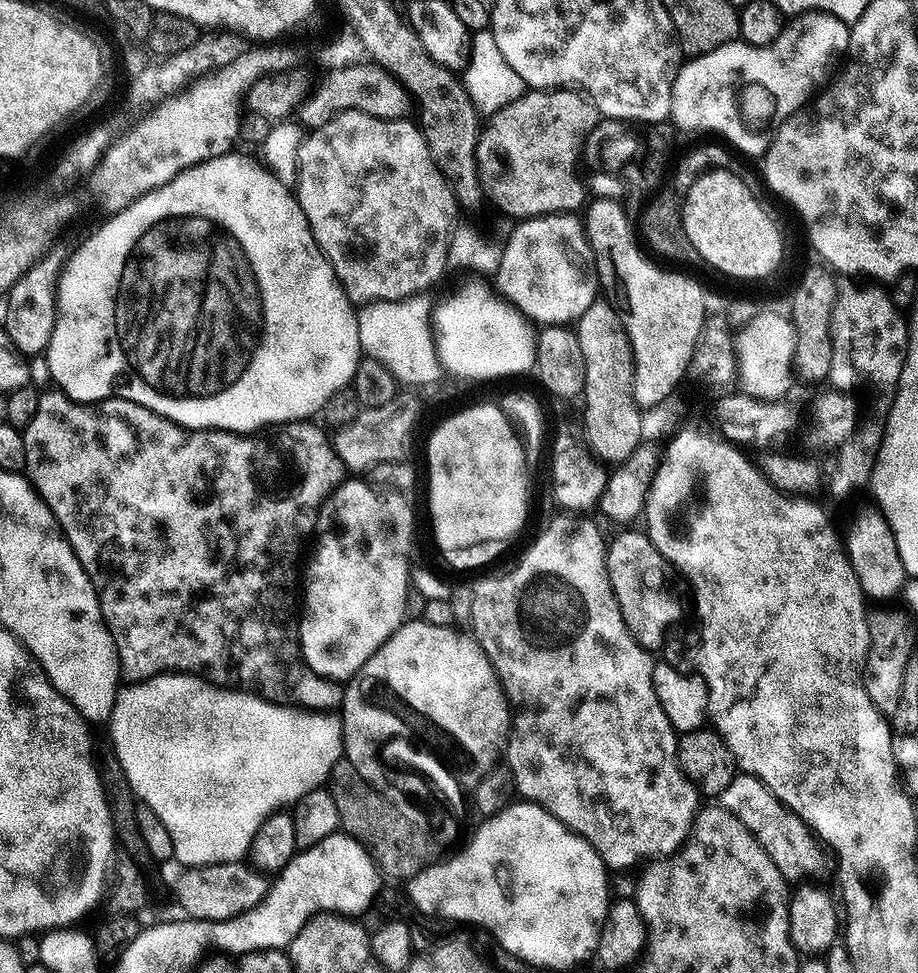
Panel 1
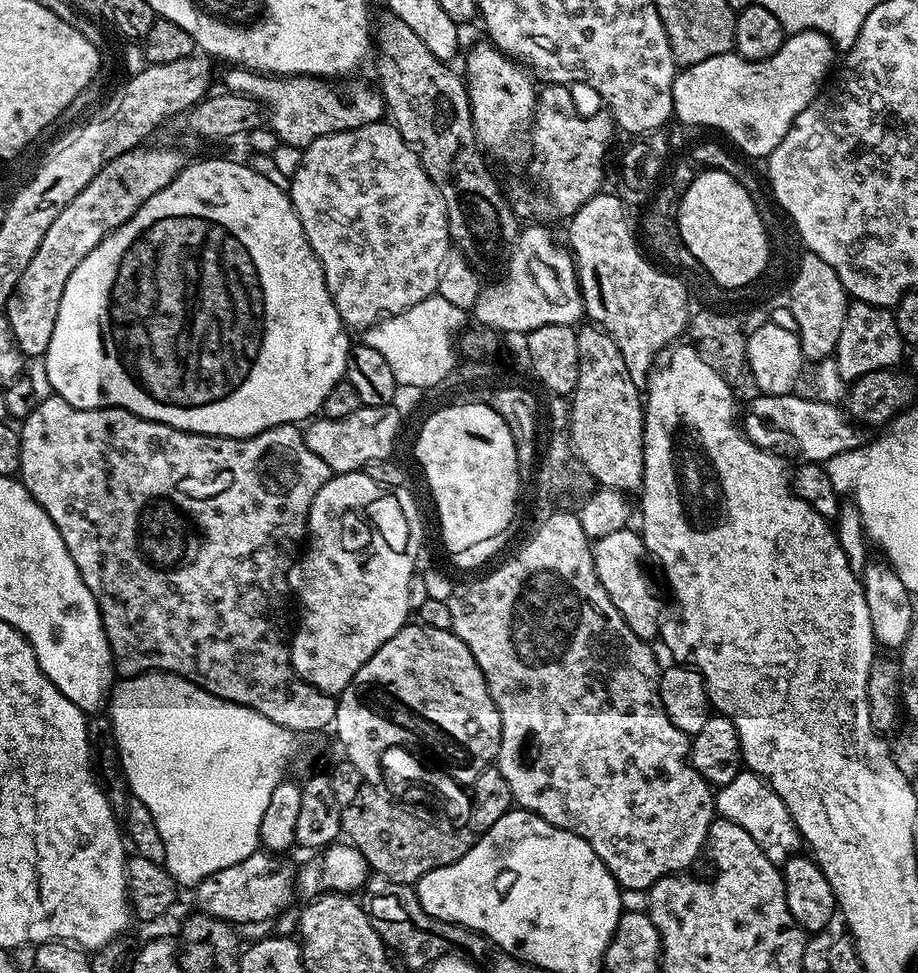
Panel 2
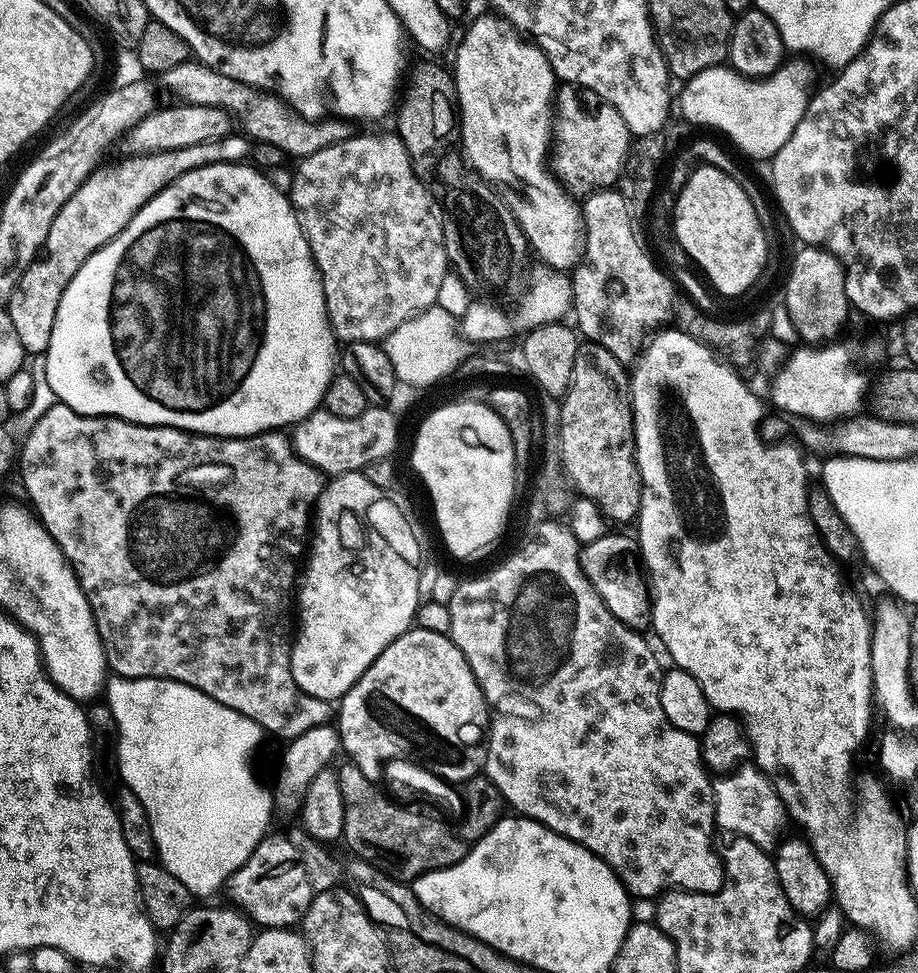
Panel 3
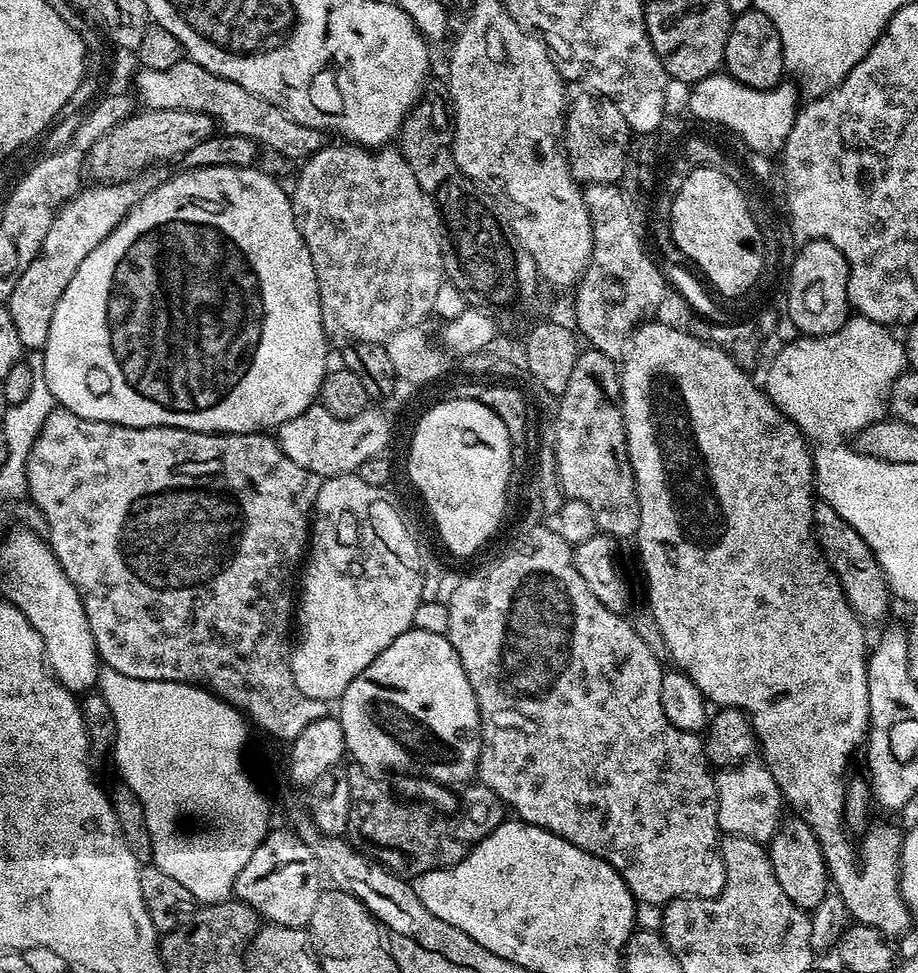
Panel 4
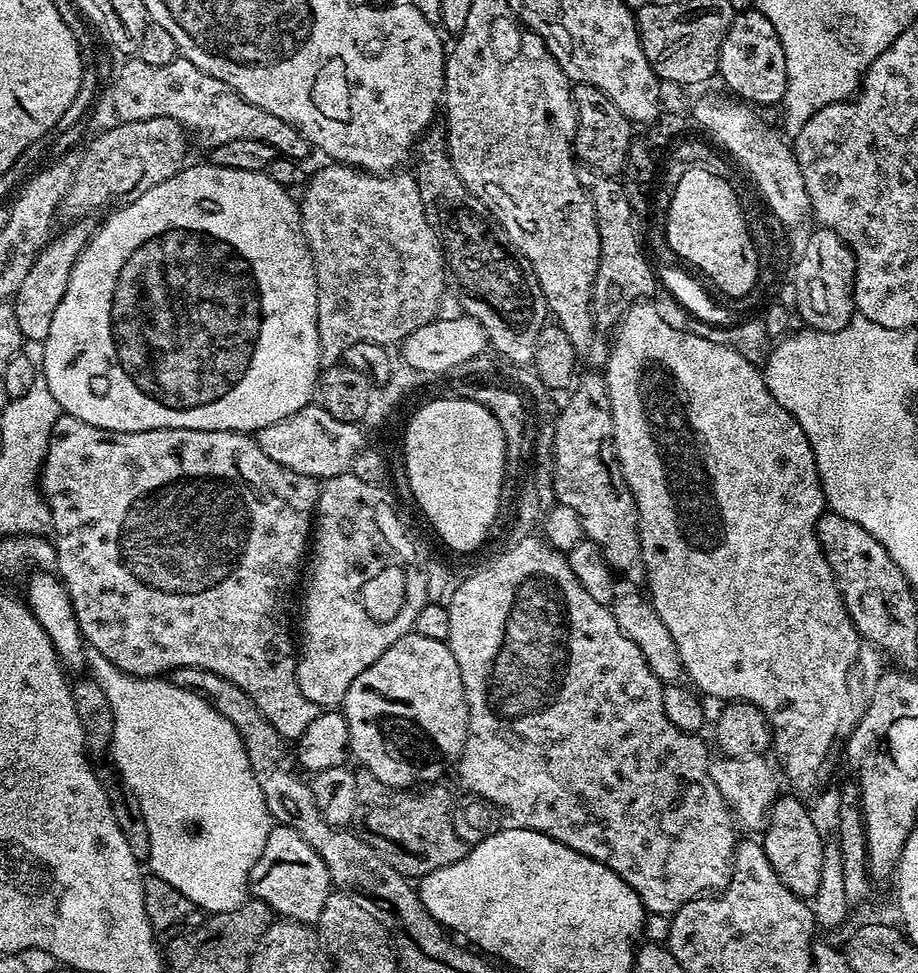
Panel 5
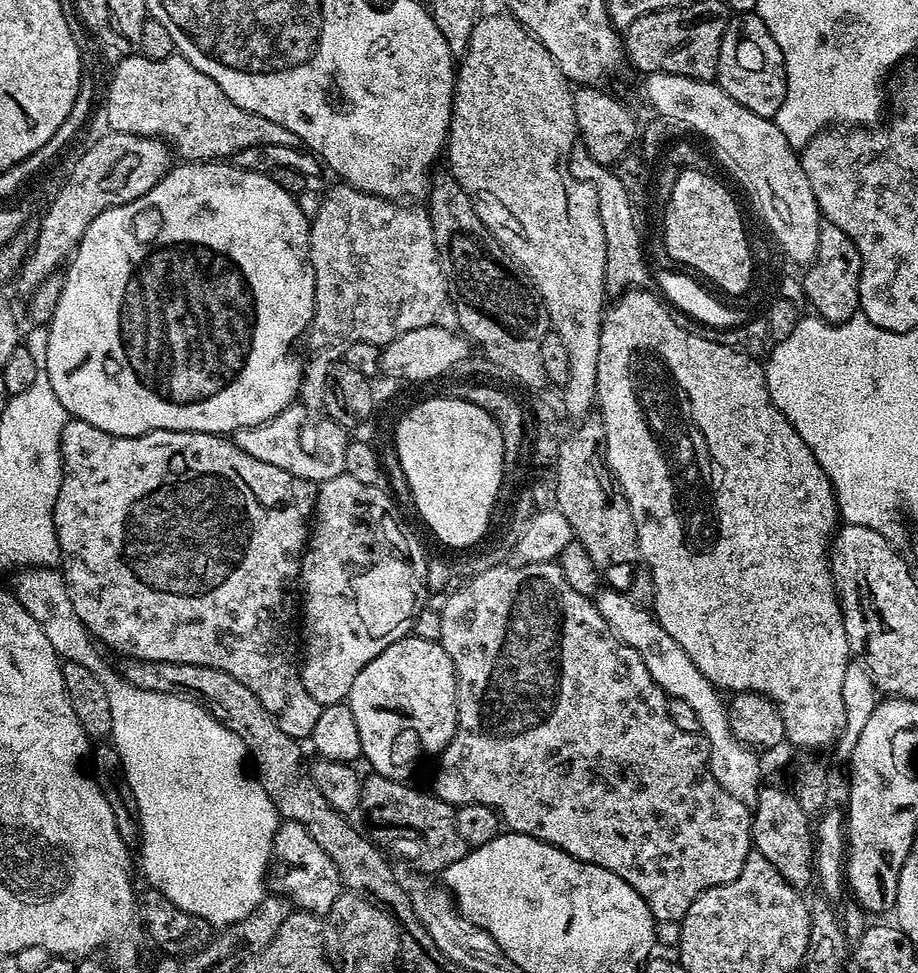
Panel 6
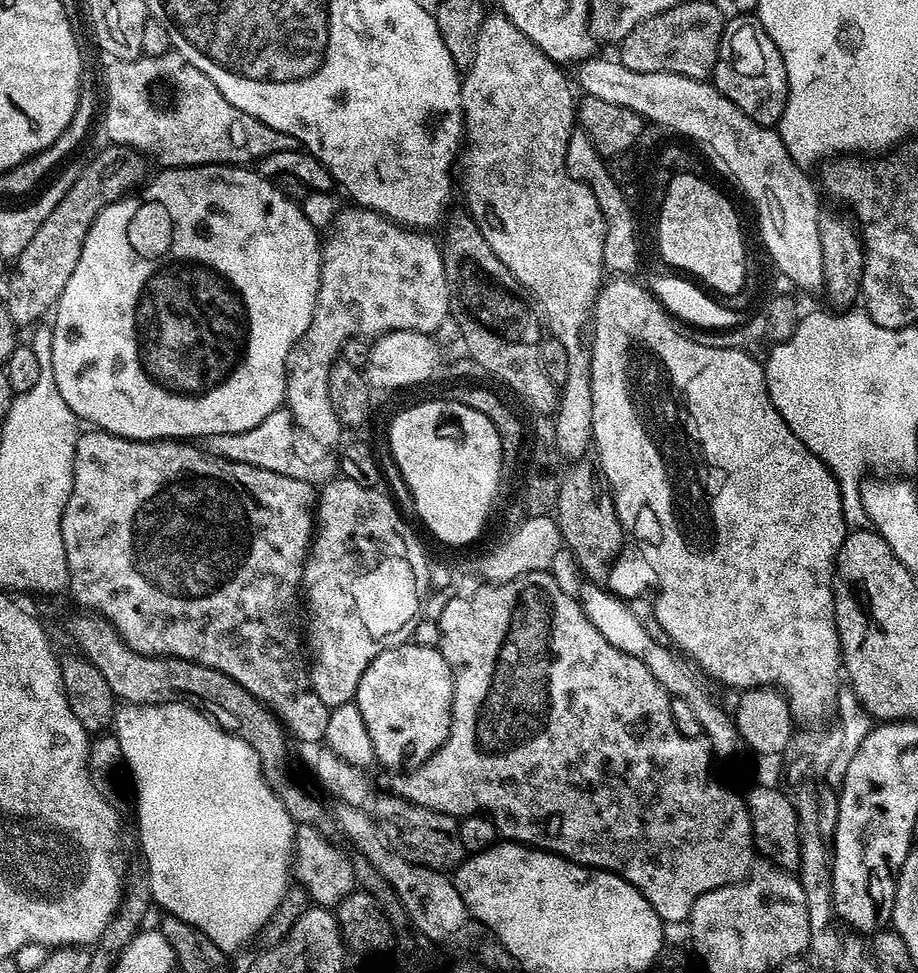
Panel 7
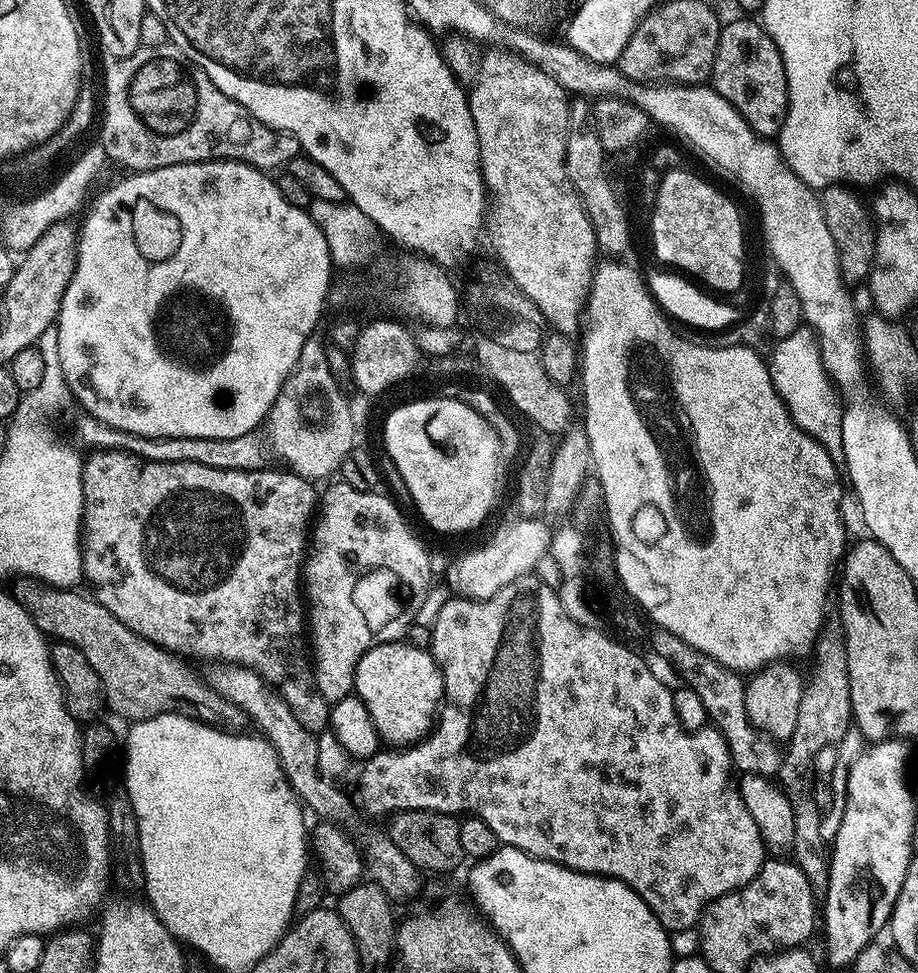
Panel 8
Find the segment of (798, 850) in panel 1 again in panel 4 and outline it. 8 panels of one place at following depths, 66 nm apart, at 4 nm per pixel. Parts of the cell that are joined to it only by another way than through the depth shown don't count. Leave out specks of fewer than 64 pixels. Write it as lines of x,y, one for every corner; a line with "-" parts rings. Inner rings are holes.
753,758
734,768
722,768
715,773
718,822
721,833
750,838
768,846
782,821
780,784
770,774
767,764

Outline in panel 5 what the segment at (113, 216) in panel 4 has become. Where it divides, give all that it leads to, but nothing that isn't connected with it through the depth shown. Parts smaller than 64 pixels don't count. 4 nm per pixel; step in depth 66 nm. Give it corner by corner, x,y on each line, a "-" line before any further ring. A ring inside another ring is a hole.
72,222
67,227
68,229
60,237
57,235
44,245
34,266
30,266
30,274
22,278
22,286
18,286
16,295
11,301
14,318
18,318
18,330
22,330
25,340
44,341
50,334
50,322
54,322
54,310
58,310
58,302
62,302
66,294
66,286
70,282
70,274
74,270
76,260
88,245
90,228
87,228
84,222

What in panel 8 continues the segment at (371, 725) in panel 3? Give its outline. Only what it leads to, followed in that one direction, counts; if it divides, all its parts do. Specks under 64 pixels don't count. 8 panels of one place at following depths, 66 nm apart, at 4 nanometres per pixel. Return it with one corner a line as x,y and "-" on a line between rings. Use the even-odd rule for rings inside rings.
407,642
379,644
358,662
354,692
370,710
385,745
411,746
433,731
444,699
444,679
428,648
415,648

